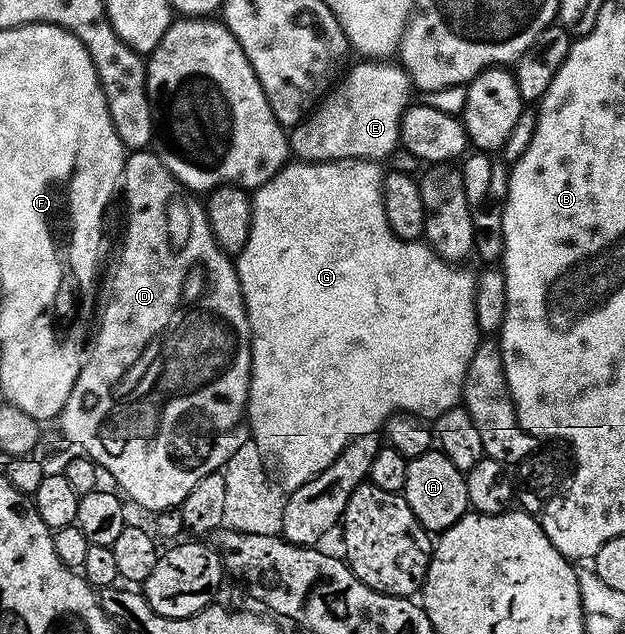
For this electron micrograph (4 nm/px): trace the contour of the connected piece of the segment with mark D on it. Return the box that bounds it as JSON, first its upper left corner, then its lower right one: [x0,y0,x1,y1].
[63,150,253,514]

